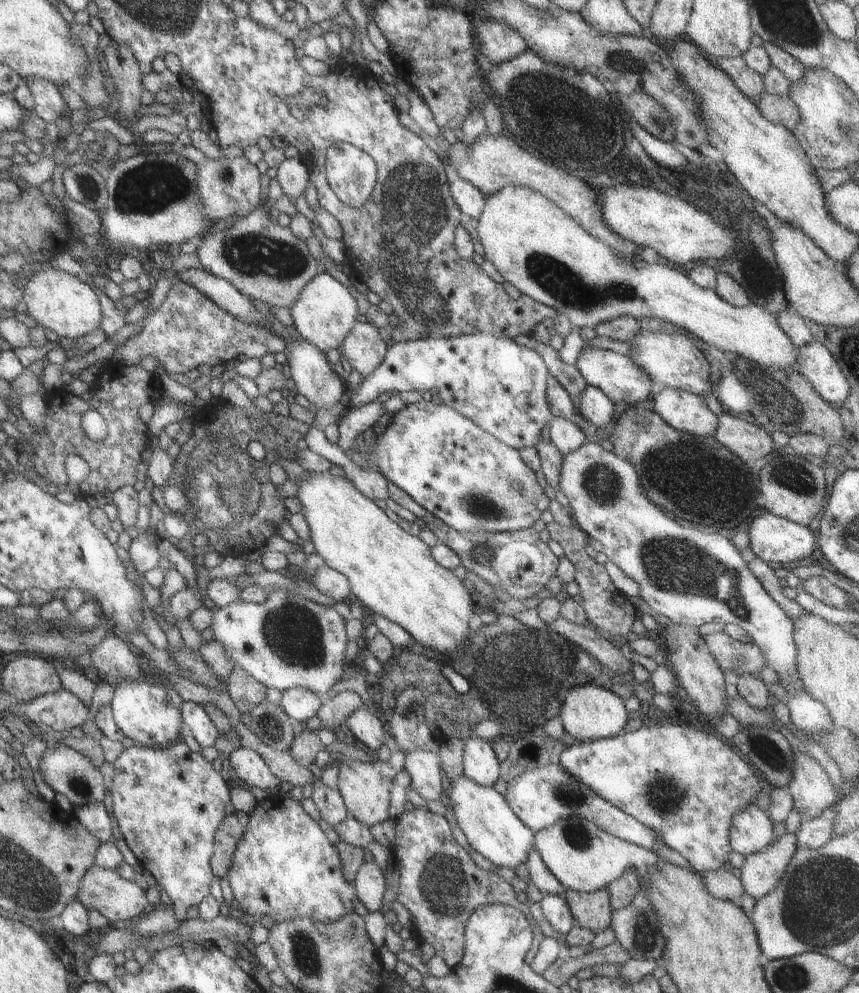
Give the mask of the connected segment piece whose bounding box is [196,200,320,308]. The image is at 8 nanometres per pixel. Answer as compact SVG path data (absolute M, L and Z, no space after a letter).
M260 200L258 207L246 216L235 222L220 225L212 232L204 234L200 238L201 244L196 254L205 271L230 281L243 295L269 307L290 308L298 300L302 288L320 273L320 266L308 250L305 241L296 238L289 227L282 227L273 221L270 212L263 208L263 204L263 200Z

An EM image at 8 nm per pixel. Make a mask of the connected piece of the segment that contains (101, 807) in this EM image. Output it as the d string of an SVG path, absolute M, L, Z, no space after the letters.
M104 802L100 804L86 804L86 806L74 806L71 809L88 834L92 834L96 840L105 843L112 836L112 822Z

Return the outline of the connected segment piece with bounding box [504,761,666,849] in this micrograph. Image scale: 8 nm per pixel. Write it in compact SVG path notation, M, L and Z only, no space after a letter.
M556 761L546 764L544 768L536 768L519 774L507 784L504 794L510 808L516 816L534 832L544 830L544 826L550 826L552 822L558 822L568 816L578 816L584 820L592 820L602 830L632 844L651 849L660 844L666 846L650 828L646 828L642 822L622 812L596 792L592 792L586 784L580 784L574 776L570 776Z

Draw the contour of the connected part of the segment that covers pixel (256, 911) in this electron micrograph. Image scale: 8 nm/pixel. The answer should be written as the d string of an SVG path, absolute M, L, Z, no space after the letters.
M288 795L257 801L225 877L232 888L234 904L250 916L278 917L280 921L310 918L328 924L356 913L352 906L356 890L344 878L335 844L326 838L317 821L304 812L301 802Z

